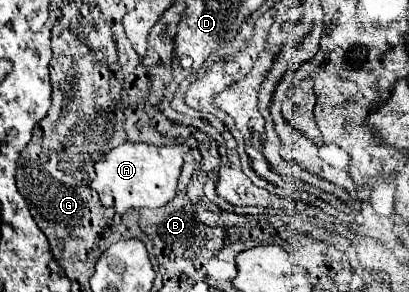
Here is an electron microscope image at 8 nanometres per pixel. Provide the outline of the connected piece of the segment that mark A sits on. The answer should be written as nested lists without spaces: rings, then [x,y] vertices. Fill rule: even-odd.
[[[123,143],[95,163],[95,179],[91,181],[91,187],[97,191],[101,205],[115,209],[119,215],[131,209],[163,207],[175,197],[177,179],[187,153],[187,145],[155,147],[147,143]]]

